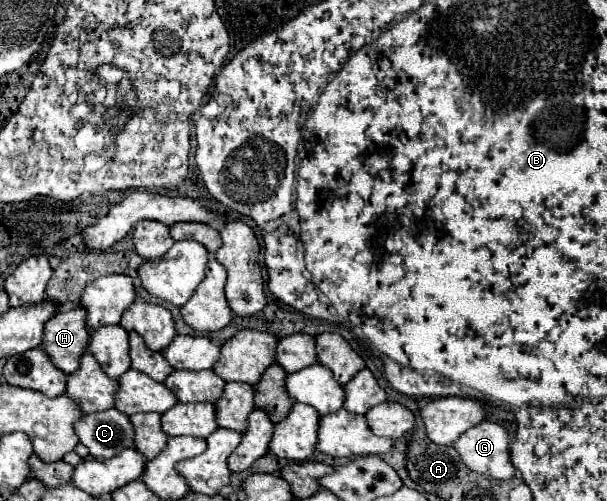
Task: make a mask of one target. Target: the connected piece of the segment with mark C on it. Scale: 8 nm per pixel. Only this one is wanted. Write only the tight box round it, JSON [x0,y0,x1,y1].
[74,409,132,459]

